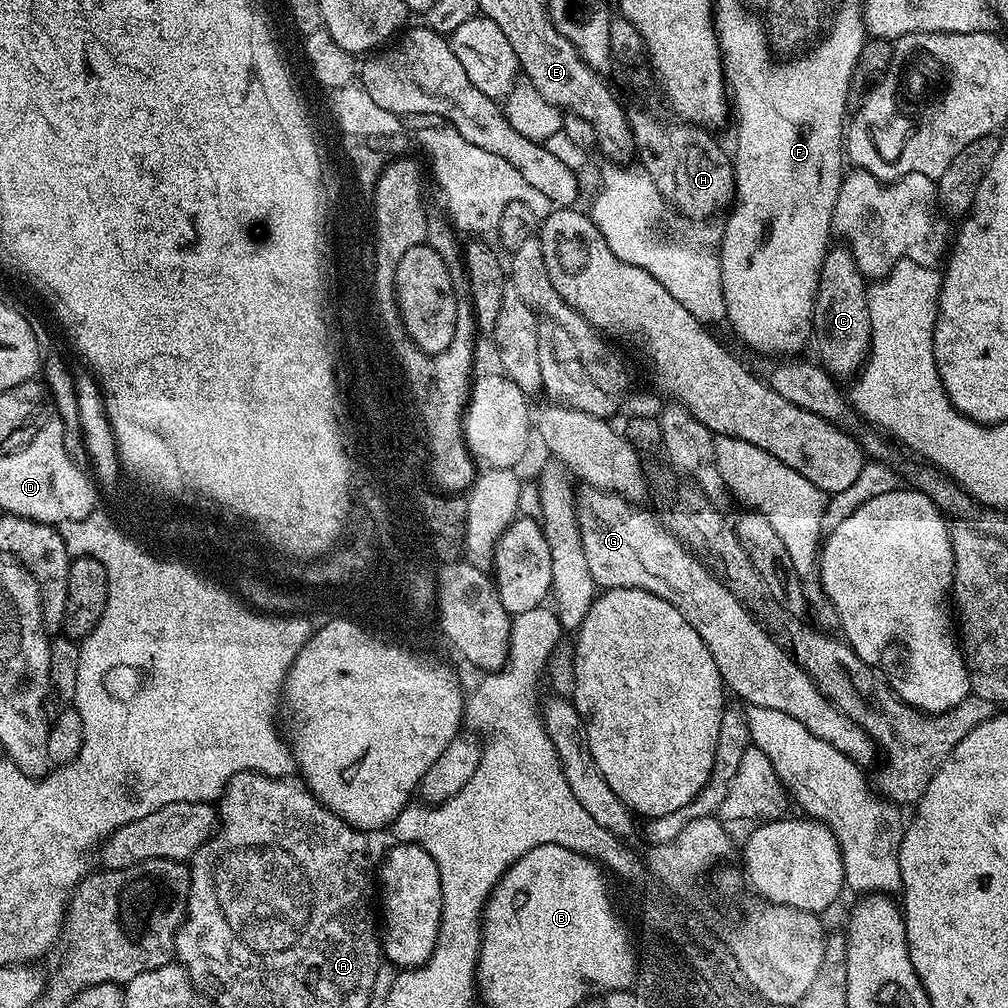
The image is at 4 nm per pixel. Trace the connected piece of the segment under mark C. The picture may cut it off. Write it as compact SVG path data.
M846 246L829 247L828 253L820 267L818 278L818 290L814 298L814 310L812 311L811 335L816 336L816 348L820 351L819 363L825 372L833 378L839 376L855 377L860 369L868 361L868 351L872 349L872 327L870 326L870 310L868 309L869 285L866 278L861 275L858 266L854 262L852 252Z

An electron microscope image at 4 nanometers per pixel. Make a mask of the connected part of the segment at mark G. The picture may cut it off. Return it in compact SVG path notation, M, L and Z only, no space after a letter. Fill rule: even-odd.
M587 486L579 489L575 497L575 508L578 530L581 534L582 553L586 556L587 569L595 587L637 588L650 594L658 594L658 598L666 598L670 606L674 606L698 630L698 638L706 642L706 650L714 658L724 687L729 693L744 699L745 705L770 706L770 710L782 710L782 714L790 714L790 718L798 718L810 734L822 738L822 742L830 742L834 750L846 754L855 764L868 766L872 759L877 759L878 749L875 740L868 736L862 726L855 724L846 713L840 711L820 692L818 685L798 665L783 647L779 648L768 637L761 621L744 607L727 587L723 579L718 578L700 560L695 560L693 553L681 544L656 518L655 520L640 509L633 501L624 500L615 492L603 492L600 488Z

